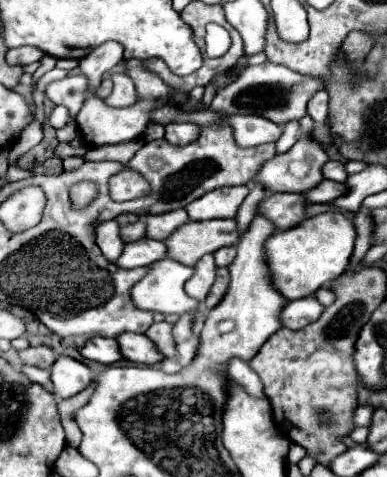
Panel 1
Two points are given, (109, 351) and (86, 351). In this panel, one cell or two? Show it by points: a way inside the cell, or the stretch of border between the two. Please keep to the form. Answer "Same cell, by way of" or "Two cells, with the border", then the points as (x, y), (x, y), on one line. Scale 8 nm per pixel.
Same cell, by way of (97, 353)

